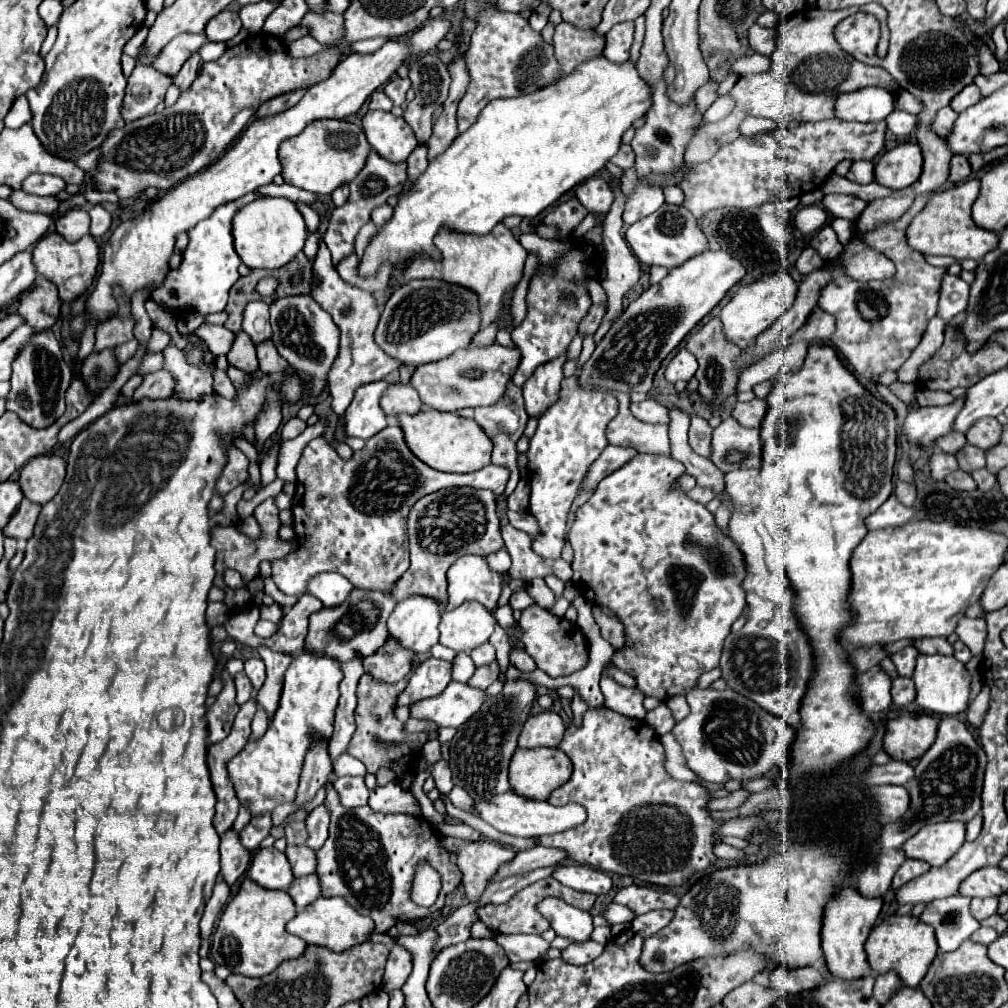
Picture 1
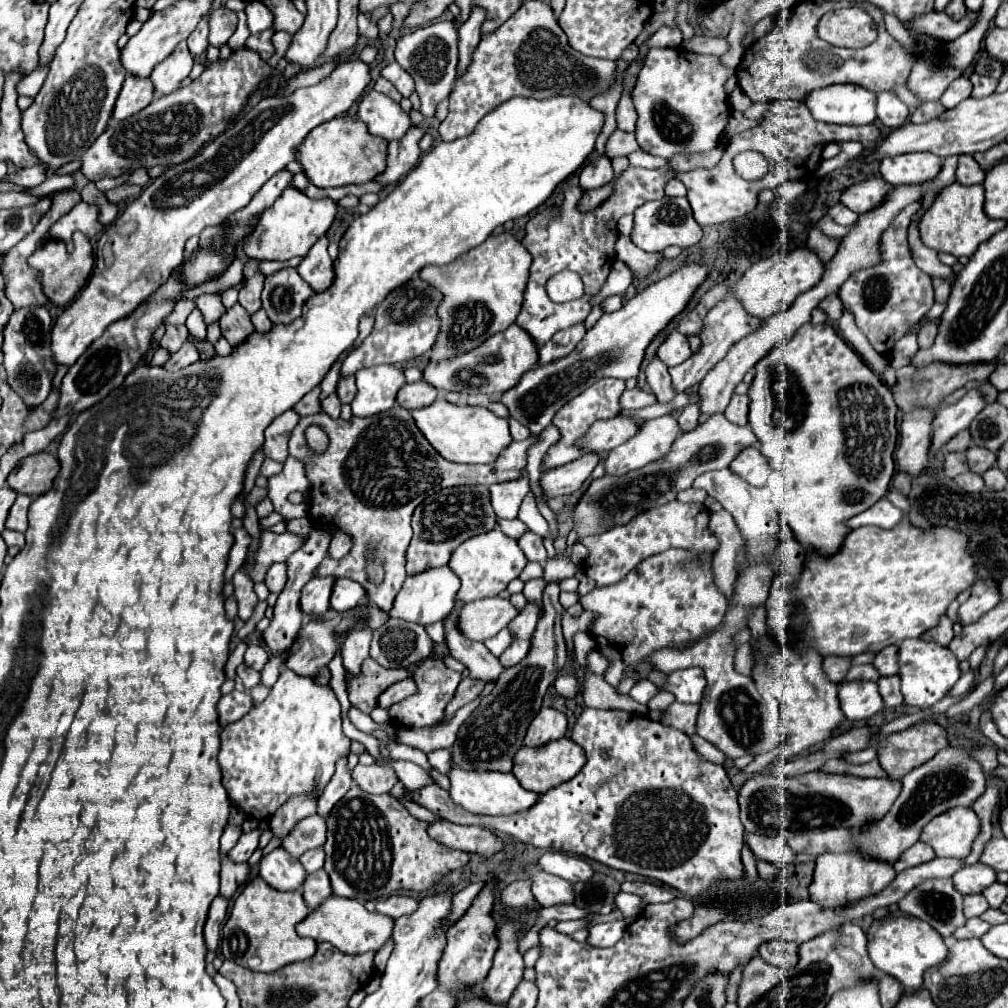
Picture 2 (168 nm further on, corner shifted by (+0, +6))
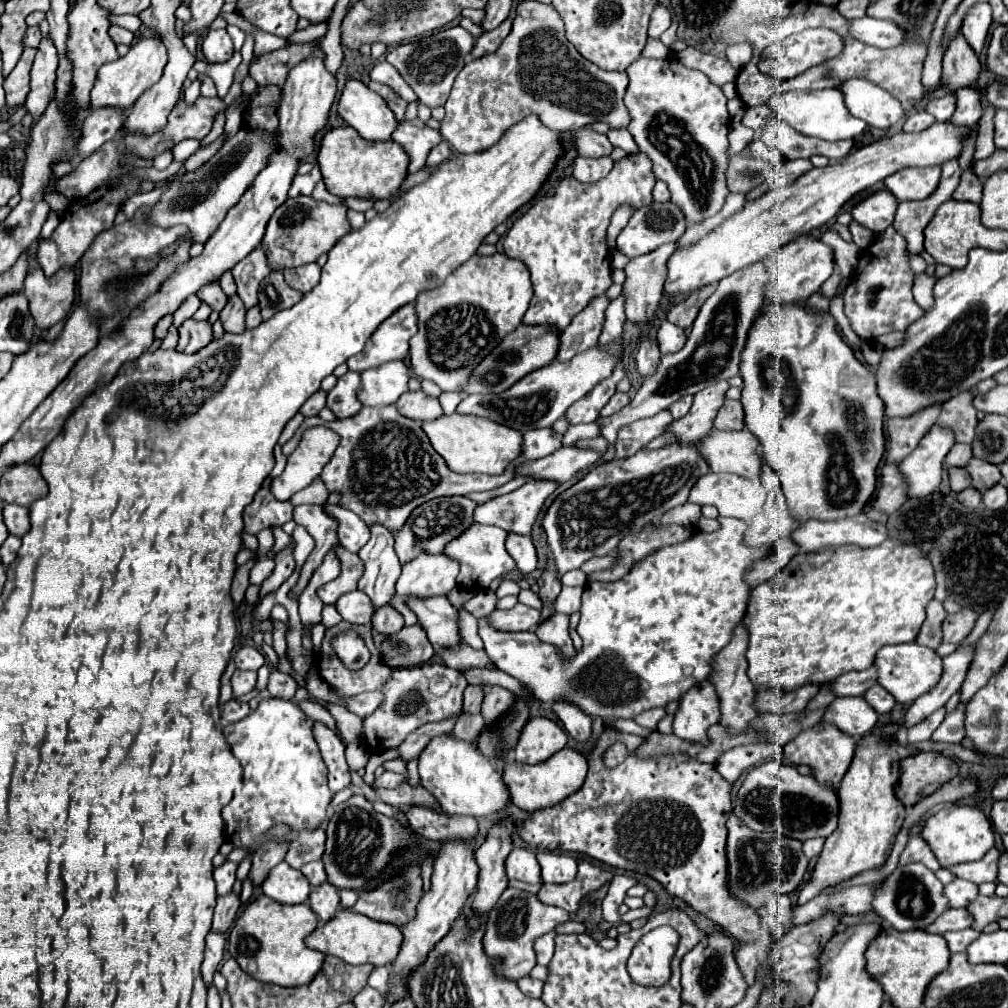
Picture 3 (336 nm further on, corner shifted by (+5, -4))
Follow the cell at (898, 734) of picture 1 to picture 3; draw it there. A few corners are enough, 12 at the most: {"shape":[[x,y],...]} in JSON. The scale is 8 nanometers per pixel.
{"shape":[[939,753],[903,757],[893,791],[907,807],[959,771]]}

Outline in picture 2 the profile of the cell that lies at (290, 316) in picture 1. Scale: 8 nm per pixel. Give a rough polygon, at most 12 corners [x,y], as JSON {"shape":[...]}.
{"shape":[[294,267],[266,277],[262,307],[272,323],[290,323],[314,295]]}

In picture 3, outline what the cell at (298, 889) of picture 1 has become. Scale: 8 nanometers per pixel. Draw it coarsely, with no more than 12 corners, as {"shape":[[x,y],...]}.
{"shape":[[327,881],[313,887],[309,907],[327,923],[339,907],[339,891]]}

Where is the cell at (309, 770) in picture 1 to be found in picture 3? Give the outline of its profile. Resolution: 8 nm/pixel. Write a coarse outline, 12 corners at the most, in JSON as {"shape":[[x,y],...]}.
{"shape":[[277,841],[253,853],[251,881],[263,883],[269,869],[285,859],[287,845]]}

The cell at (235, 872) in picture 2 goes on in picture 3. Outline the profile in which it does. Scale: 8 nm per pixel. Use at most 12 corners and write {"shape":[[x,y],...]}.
{"shape":[[235,891],[217,897],[213,929],[233,925],[241,901]]}

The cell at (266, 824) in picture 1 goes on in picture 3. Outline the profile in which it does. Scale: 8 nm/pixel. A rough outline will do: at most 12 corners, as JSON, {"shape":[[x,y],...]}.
{"shape":[[225,861],[213,871],[217,895],[231,891],[239,863]]}

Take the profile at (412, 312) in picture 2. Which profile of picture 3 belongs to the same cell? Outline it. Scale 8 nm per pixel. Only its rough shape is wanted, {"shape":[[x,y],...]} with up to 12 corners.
{"shape":[[403,305],[349,357],[349,371],[405,361],[417,333],[415,305]]}

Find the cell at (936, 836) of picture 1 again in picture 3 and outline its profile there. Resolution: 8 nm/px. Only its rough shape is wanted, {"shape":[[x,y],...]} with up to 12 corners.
{"shape":[[969,805],[937,811],[921,837],[941,867],[979,861],[995,845]]}

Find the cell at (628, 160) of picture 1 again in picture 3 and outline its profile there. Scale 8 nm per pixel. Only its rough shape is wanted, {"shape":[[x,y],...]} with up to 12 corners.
{"shape":[[583,127],[575,137],[581,157],[605,157],[613,151],[607,135]]}

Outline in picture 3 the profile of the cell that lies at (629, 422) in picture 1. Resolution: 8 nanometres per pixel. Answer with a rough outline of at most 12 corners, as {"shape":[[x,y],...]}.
{"shape":[[563,447],[517,469],[517,477],[563,483],[593,467],[595,449]]}

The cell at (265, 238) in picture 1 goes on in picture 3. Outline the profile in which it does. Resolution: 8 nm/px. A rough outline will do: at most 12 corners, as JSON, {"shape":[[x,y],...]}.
{"shape":[[287,199],[261,241],[271,271],[317,261],[351,231],[345,205]]}

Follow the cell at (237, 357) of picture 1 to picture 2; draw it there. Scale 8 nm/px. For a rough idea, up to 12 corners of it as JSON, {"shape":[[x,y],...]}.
{"shape":[[240,303],[220,317],[222,335],[232,347],[254,331]]}

